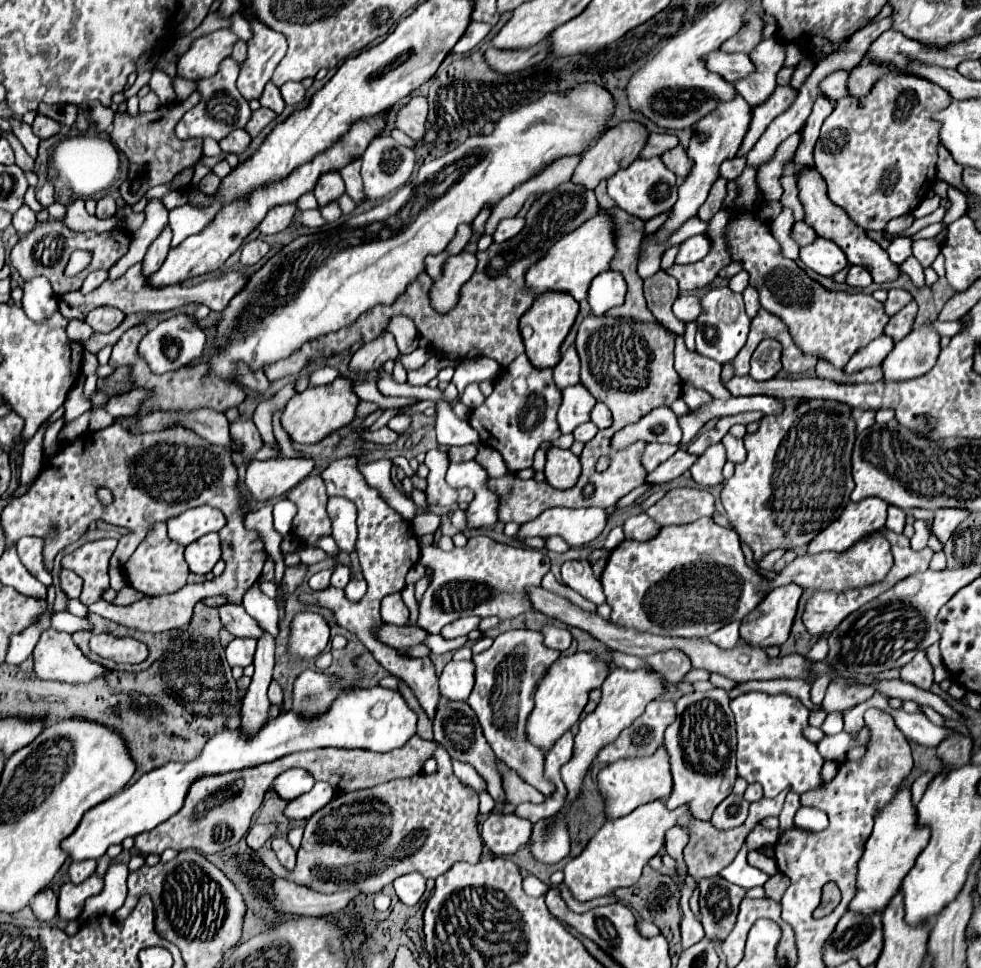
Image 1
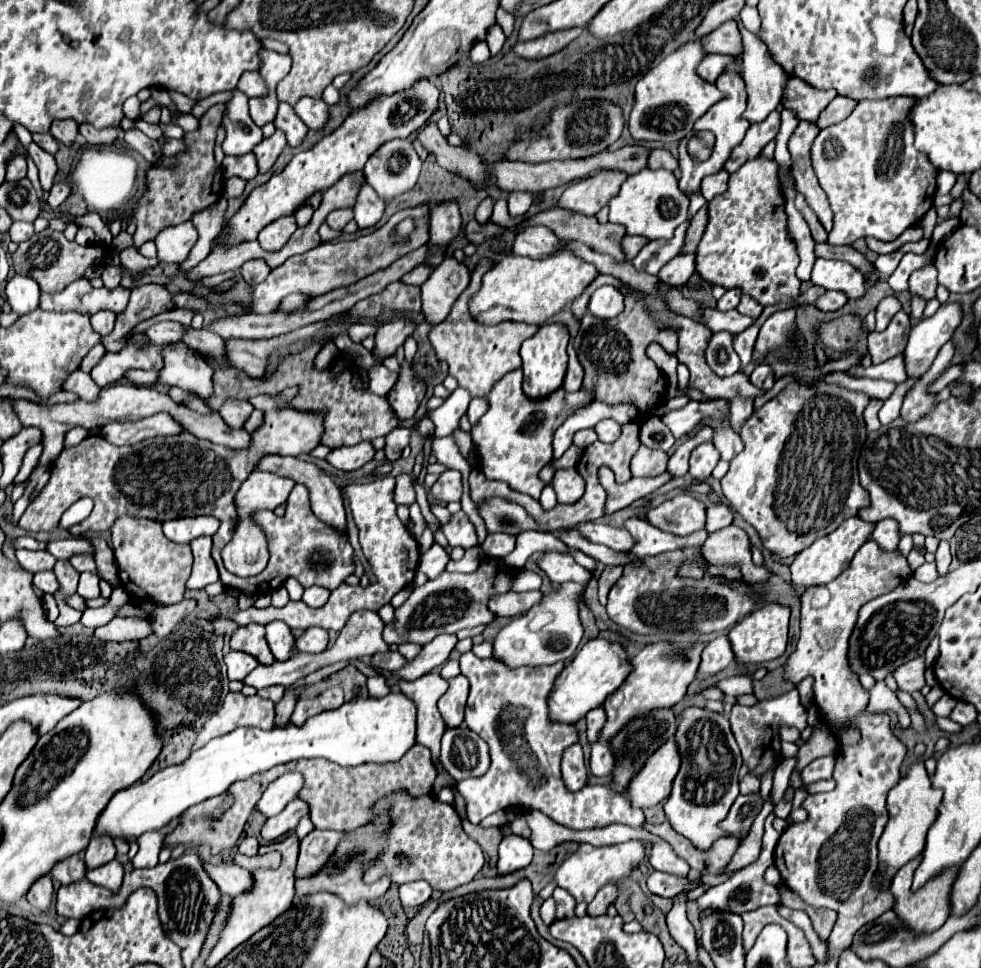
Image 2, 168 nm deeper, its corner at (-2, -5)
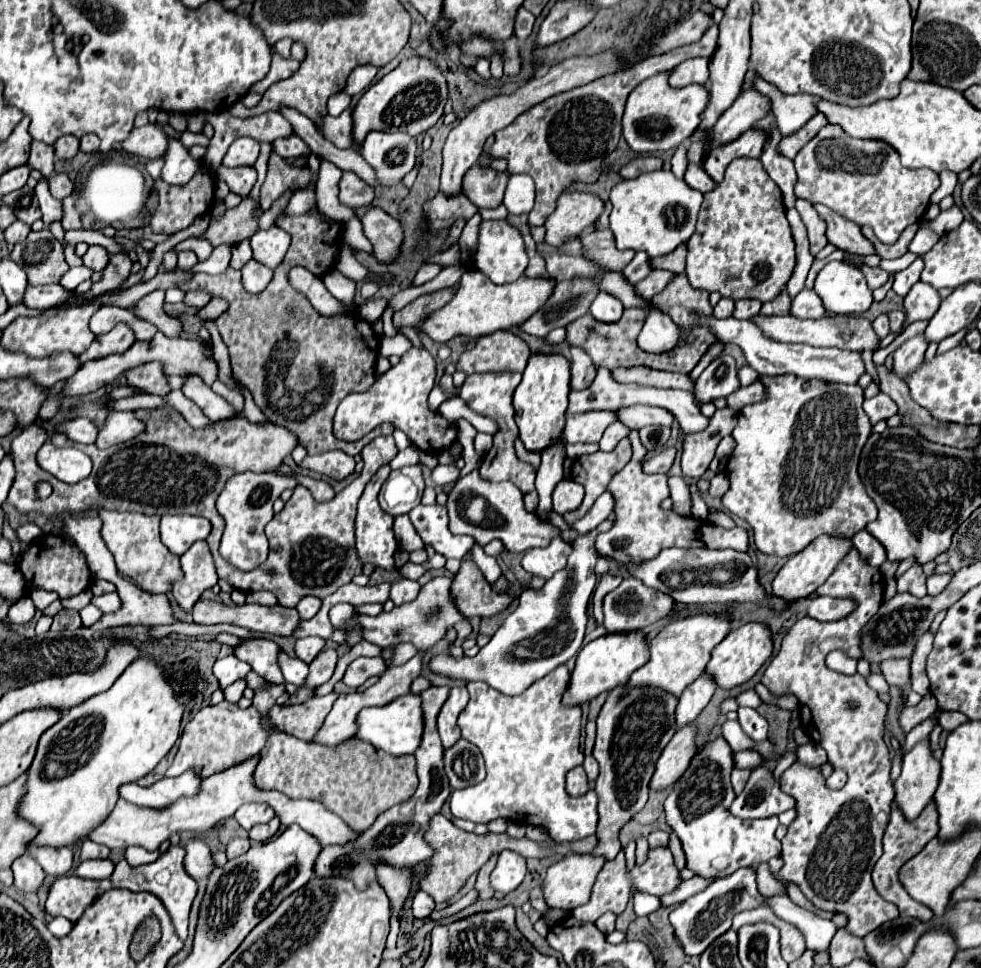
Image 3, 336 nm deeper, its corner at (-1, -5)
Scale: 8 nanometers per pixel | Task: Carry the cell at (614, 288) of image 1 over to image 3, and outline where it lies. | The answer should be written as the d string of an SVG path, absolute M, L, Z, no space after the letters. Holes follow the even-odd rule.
M601 292L593 300L593 306L591 306L589 312L599 322L617 322L621 318L621 314L623 314L623 304L615 296L611 296L607 292Z

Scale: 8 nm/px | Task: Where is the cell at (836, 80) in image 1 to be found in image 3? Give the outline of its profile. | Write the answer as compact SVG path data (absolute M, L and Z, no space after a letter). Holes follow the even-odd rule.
M759 76L753 78L753 86L757 92L771 100L771 110L775 114L781 136L797 132L809 122L809 118L817 114L817 110L813 110L813 102L819 102L819 98L813 98L809 94L785 96L775 86L769 86L769 82L763 82Z

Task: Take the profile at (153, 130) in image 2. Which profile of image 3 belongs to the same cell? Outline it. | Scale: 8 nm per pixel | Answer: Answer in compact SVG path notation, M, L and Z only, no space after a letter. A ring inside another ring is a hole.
M169 140L169 158L165 158L163 166L163 180L167 184L185 186L197 172L201 170L199 162L189 154L189 150L177 142Z

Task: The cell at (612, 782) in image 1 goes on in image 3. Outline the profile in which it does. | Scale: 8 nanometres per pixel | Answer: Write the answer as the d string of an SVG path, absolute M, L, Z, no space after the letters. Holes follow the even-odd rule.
M693 724L675 732L675 736L665 746L665 750L657 762L651 790L667 788L683 776L683 772L689 768L693 756L697 754L695 738L697 738L697 726L693 726Z

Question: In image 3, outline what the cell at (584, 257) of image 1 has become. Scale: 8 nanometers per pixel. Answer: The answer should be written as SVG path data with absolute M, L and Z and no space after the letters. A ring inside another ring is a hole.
M467 270L461 278L461 286L451 302L447 302L441 310L435 310L429 314L429 318L421 320L417 324L417 330L427 334L435 342L449 342L455 336L487 336L497 330L511 330L517 324L525 322L531 314L535 314L543 304L545 298L549 298L551 290L555 286L555 280L533 280L533 278L519 278L517 282L509 284L493 284L489 278L485 278L479 270Z

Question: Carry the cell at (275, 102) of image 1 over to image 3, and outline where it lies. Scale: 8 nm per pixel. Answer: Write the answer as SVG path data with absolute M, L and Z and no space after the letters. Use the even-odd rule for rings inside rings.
M293 134L293 138L287 138L287 140L281 140L281 142L273 142L273 150L281 158L303 158L303 156L311 154L309 146L297 134Z

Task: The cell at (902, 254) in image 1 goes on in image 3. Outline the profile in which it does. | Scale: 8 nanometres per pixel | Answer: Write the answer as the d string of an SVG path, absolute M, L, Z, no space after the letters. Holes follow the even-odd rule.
M915 260L909 268L897 272L897 274L895 274L895 280L893 280L893 290L895 290L895 294L907 296L907 292L911 290L911 286L919 280L921 270L923 270L923 262L921 262L921 260Z

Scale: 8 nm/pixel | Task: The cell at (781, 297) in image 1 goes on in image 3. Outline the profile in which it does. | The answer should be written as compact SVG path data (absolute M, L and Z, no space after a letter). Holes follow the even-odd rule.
M737 158L729 164L725 178L719 186L705 194L701 214L697 220L697 230L687 242L687 268L685 274L689 284L699 290L719 292L723 298L741 300L757 298L761 302L773 300L791 278L795 268L795 242L791 238L791 228L785 218L785 206L779 186L767 176L759 160Z

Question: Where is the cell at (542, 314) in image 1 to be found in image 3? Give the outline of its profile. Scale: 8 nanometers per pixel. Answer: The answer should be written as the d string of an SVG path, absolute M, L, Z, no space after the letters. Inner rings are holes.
M533 354L523 372L523 380L515 390L515 420L519 438L529 452L543 452L555 442L563 440L565 410L569 404L569 362L561 354Z

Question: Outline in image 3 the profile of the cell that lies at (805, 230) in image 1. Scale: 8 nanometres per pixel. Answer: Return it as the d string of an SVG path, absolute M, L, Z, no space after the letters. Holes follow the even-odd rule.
M863 266L861 268L861 272L865 274L865 278L867 278L867 282L869 282L869 288L871 290L875 290L875 288L879 288L879 286L883 286L887 280L889 280L889 274L883 270L879 270L879 268L869 268L869 266Z

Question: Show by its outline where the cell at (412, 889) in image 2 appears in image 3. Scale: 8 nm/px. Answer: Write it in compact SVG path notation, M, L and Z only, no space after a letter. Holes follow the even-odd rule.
M419 890L415 896L413 896L413 904L411 904L411 912L415 918L427 918L435 908L435 902L427 898L427 894L423 890Z

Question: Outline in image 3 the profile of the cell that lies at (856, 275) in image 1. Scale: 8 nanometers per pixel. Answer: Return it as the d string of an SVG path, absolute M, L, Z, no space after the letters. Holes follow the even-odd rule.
M803 288L791 300L789 314L795 318L821 318L821 316L825 316L825 308L821 306L821 300L817 298L817 294L813 290Z

